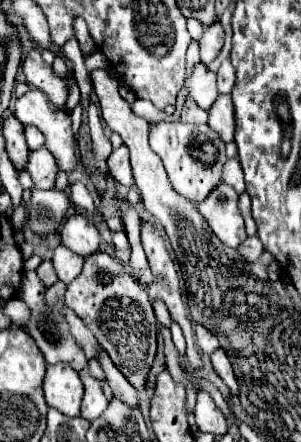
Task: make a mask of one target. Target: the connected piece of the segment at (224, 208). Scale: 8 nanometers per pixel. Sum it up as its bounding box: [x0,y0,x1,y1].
[197,183,247,249]

